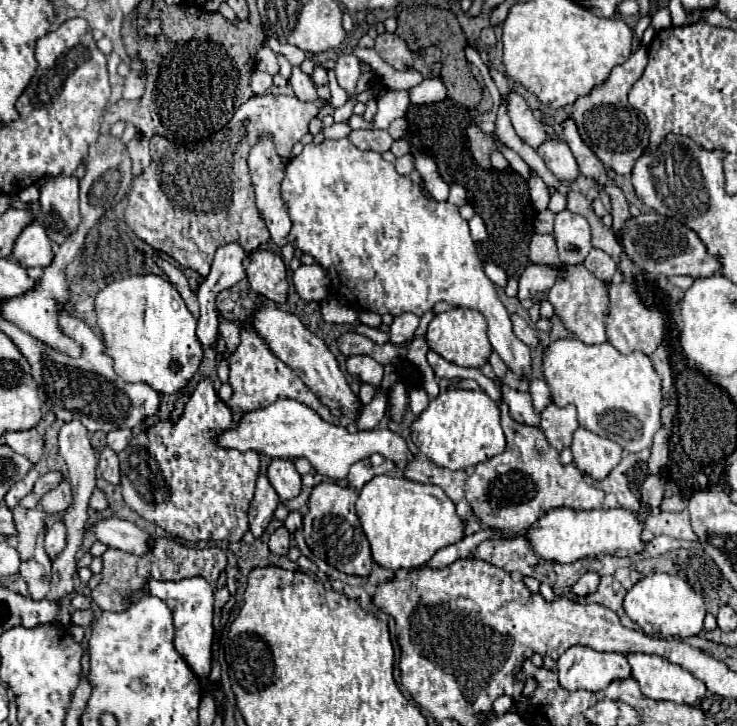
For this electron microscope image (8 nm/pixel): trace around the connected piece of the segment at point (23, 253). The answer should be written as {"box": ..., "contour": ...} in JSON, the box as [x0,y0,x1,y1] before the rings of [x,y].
{"box":[12,222,54,268],"contour":[[[32,222],[30,226],[26,226],[14,244],[12,256],[24,268],[28,266],[44,268],[46,264],[50,264],[54,254],[52,254],[52,242],[46,236],[46,230],[38,222]]]}

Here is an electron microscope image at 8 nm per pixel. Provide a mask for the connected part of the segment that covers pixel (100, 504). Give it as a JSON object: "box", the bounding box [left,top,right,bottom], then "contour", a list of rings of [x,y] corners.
{"box":[90,488,108,510],"contour":[[[96,488],[96,490],[92,492],[92,498],[90,498],[90,508],[94,508],[94,510],[106,510],[106,508],[108,508],[106,494],[104,494],[100,488]]]}

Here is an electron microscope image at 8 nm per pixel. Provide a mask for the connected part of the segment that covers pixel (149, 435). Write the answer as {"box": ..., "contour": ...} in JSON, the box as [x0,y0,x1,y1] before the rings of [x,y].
{"box":[118,380,260,542],"contour":[[[200,380],[194,394],[184,404],[182,416],[176,422],[172,418],[154,422],[148,430],[134,436],[130,446],[126,446],[126,450],[118,454],[122,480],[126,480],[126,494],[122,494],[124,502],[142,518],[158,524],[168,534],[182,540],[240,542],[244,532],[248,530],[248,508],[254,498],[254,488],[260,472],[260,456],[254,450],[240,452],[234,448],[224,448],[216,442],[222,430],[232,428],[236,428],[236,420],[230,408],[218,398],[216,390],[208,380]]]}

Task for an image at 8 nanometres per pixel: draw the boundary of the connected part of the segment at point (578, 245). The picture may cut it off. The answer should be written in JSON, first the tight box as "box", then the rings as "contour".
{"box":[554,210,592,264],"contour":[[[562,210],[554,220],[554,240],[562,264],[580,264],[592,250],[590,224],[584,216]]]}

